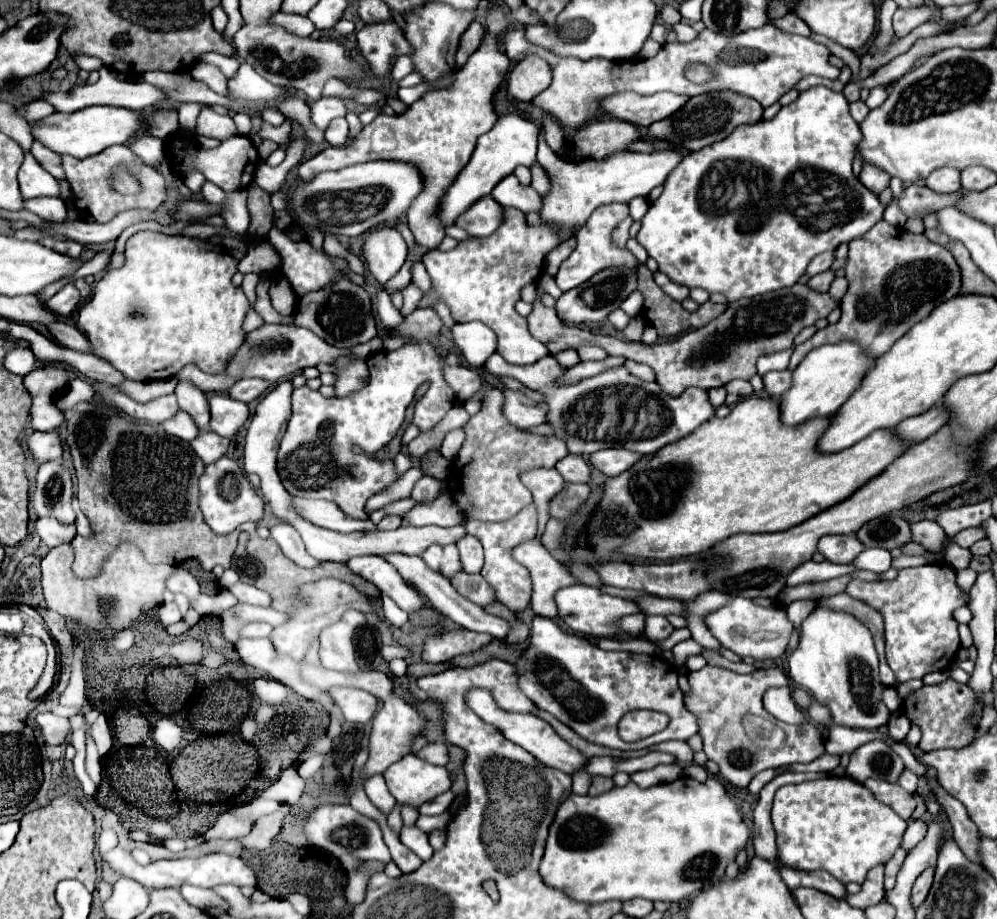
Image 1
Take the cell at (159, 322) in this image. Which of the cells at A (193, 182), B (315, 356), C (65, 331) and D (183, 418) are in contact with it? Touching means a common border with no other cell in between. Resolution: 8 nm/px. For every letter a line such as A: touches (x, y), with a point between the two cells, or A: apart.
A: apart
B: touches (235, 354)
C: touches (84, 334)
D: apart

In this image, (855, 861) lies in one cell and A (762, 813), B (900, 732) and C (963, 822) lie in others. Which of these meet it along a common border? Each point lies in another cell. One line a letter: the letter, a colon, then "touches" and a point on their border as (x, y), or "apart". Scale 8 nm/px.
A: touches (772, 807)
B: apart
C: apart

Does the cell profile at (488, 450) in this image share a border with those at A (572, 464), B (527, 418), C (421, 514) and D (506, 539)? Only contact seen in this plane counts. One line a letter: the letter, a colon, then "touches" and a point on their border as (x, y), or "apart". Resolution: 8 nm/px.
A: touches (560, 459)
B: touches (508, 419)
C: touches (455, 504)
D: touches (499, 521)

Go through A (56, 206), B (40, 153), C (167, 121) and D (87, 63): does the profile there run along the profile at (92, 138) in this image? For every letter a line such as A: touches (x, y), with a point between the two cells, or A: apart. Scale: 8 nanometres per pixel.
A: apart
B: touches (47, 146)
C: touches (144, 122)
D: apart

